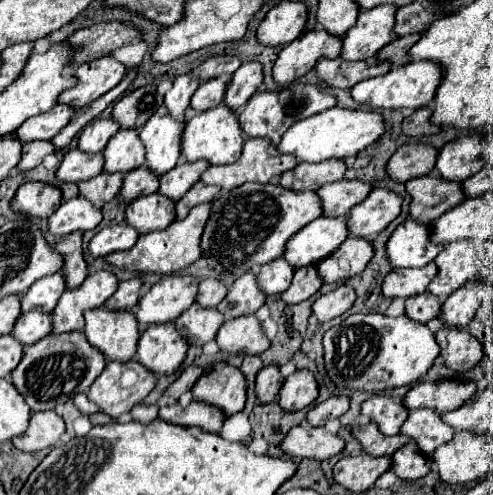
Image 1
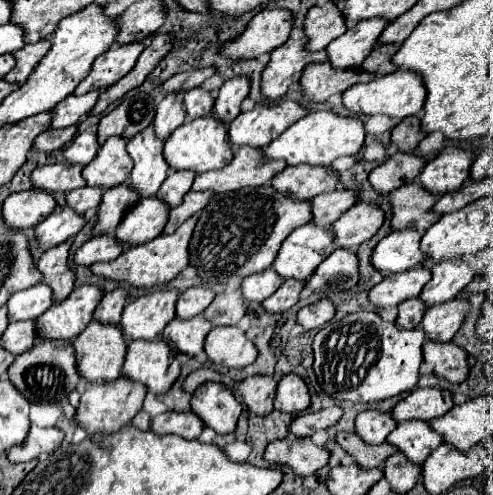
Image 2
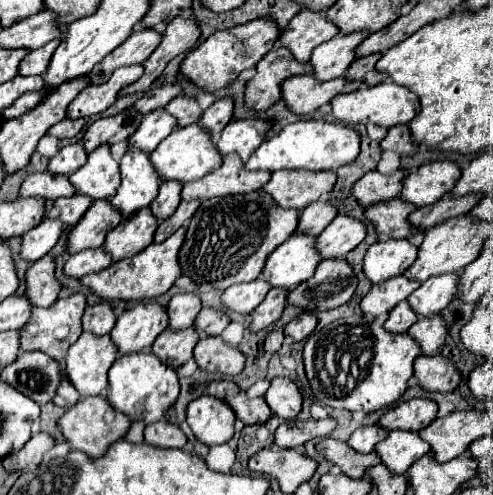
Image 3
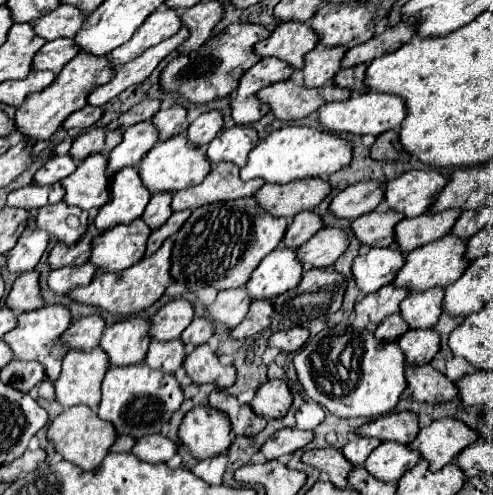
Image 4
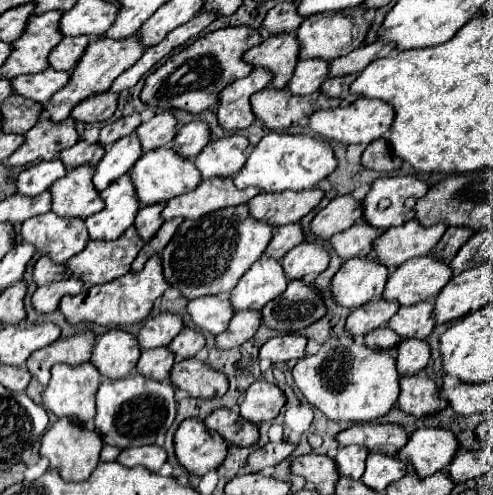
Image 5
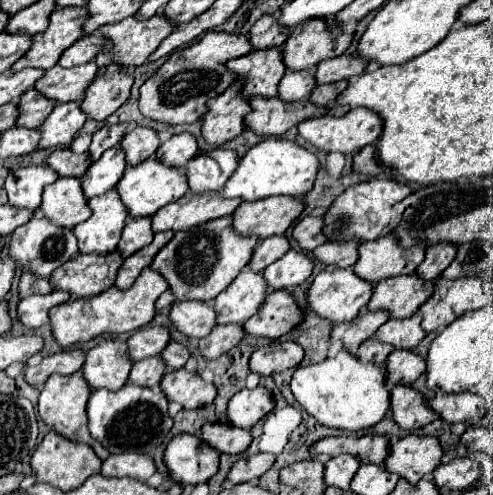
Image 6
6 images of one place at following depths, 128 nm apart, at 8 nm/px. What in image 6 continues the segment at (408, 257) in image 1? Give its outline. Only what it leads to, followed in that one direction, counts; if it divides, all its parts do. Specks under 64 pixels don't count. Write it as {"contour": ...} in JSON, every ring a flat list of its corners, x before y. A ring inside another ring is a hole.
{"contour":[[352,268,324,270,314,278,310,288,306,290,306,308,332,324,342,324,342,322,354,320,360,314,360,310,368,302,370,294,372,294,372,284,358,278]]}

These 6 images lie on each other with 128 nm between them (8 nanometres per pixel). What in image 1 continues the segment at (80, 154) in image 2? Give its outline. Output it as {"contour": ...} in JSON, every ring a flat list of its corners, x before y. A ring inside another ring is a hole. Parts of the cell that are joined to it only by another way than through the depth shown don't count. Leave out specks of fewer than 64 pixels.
{"contour":[[96,118,94,122,90,122,78,136,78,150,86,152,86,154,94,154,94,152,102,152,106,142,110,140,120,126,113,118]]}

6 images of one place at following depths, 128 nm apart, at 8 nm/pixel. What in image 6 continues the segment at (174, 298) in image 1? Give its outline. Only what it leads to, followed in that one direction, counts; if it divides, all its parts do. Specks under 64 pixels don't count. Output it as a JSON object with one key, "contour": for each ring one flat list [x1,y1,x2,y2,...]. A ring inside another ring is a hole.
{"contour":[[104,340,86,354,82,374,90,390,120,390,126,384,130,366,132,362,124,342]]}

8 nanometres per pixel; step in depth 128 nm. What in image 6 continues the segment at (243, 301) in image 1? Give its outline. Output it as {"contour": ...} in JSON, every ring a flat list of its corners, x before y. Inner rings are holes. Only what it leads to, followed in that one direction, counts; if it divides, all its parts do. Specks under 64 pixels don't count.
{"contour":[[170,342,170,344,164,348,164,352,160,354,160,358,164,360,164,364,166,364,168,370,180,370,180,368,186,364,186,360,190,358,190,354,188,354,188,350,186,350,182,344]]}

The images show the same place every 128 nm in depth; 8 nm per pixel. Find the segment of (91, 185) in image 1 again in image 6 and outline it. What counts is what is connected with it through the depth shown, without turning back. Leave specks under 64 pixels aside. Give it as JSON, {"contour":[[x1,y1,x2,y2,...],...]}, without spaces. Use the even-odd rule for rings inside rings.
{"contour":[[32,218,24,226,16,228,8,242,8,258,14,260,16,268,24,272,32,272,34,276,40,278,48,278,60,264,74,258,76,252,78,252,78,244,72,230,60,228,44,218]]}

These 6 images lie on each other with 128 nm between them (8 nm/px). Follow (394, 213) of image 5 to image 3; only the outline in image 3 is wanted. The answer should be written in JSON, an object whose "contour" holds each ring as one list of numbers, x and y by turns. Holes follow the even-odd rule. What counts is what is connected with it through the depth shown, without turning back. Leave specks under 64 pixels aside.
{"contour":[[430,162,420,166,414,172,408,172,402,180,404,202,414,204,416,208,436,204,444,194,452,190,460,178,460,168,454,162]]}

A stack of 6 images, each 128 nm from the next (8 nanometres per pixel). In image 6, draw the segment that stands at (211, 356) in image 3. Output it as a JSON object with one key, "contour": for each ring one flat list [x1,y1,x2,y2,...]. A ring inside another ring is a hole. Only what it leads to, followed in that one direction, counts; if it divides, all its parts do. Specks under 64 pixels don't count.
{"contour":[[186,370,168,372,160,382,160,390,166,394,168,402,178,402,184,410,202,408,212,404,216,398,214,384,208,384,198,374]]}

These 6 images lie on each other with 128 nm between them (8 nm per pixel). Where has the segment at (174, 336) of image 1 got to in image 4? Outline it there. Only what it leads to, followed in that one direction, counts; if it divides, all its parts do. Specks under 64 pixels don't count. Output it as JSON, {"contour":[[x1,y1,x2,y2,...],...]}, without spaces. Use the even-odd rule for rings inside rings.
{"contour":[[140,362,140,364,134,364,134,366,126,366,126,368,110,368,106,372,104,382,102,382,102,400,100,400,100,406,98,406,98,416,102,420,110,422,118,436,132,436,134,440,140,440,142,436,158,434,160,428,170,422,172,414,180,408,180,404,182,404,182,390,180,390,180,384,174,378,174,374,150,370,144,362]]}

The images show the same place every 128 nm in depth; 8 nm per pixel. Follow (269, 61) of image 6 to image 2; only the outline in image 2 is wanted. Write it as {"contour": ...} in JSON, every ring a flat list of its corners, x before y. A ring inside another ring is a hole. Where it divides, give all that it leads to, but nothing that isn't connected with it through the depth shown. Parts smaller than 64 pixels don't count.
{"contour":[[326,2,324,6,312,6,304,18,304,36,306,50,318,52,324,50,334,38,338,38,346,30,346,22,342,12,334,2]]}

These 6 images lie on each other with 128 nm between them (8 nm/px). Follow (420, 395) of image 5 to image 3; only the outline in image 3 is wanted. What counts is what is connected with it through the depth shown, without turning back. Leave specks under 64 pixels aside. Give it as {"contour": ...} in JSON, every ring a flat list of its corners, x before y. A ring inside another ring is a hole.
{"contour":[[418,356,414,360,414,376,420,388,428,392,452,392,460,382,460,372,444,356]]}

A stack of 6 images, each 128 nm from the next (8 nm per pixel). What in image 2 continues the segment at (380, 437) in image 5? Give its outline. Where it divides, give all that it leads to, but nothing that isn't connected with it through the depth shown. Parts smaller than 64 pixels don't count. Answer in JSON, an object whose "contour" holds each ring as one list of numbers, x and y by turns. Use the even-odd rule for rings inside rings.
{"contour":[[416,388,408,394,408,398,400,400,392,408,392,418,396,422,406,420,424,420,430,422,432,418,444,416,452,408,452,394,438,388]]}

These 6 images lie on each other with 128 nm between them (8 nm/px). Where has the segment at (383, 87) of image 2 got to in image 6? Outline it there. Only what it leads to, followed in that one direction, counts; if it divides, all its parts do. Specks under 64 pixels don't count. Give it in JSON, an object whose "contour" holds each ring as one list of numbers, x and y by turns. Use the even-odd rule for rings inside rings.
{"contour":[[366,108,350,110,348,114,344,114,340,118,334,118,334,116,326,114,326,116,320,116,320,118,304,120,298,126,298,134,306,142,310,142,314,148,324,150,324,152,340,152,340,154,346,154,346,156,352,156,358,150,362,150,364,146,372,144,380,136,380,130,382,130,382,120,378,118,378,114,374,114]]}

